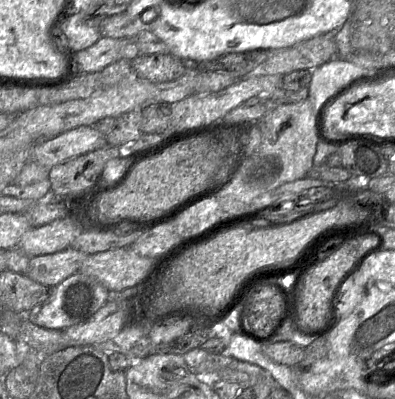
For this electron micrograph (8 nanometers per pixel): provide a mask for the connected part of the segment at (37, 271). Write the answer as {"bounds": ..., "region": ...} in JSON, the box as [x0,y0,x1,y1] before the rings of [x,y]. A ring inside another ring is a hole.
{"bounds":[26,248,88,287],"region":[[[67,248],[56,253],[30,258],[26,276],[48,287],[55,287],[77,273],[88,254]]]}

